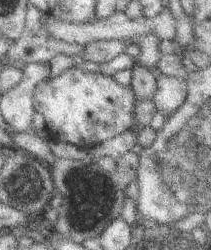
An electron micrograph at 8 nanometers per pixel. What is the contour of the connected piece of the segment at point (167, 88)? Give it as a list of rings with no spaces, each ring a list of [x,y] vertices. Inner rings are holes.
[[[160,74],[155,79],[155,89],[150,99],[156,112],[168,118],[184,102],[186,95],[187,86],[184,79]]]

